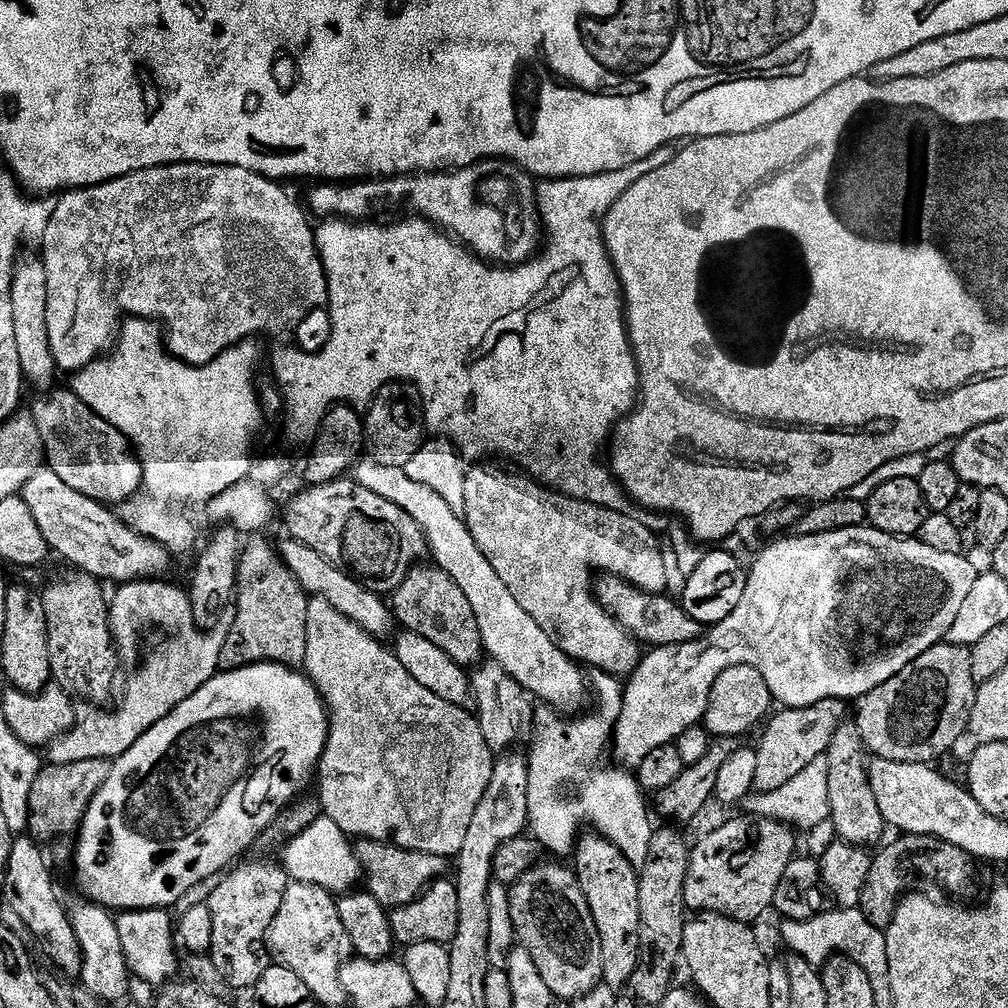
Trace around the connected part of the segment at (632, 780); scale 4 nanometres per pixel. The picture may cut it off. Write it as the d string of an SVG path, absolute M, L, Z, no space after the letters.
M607 670L597 671L594 676L596 677L591 677L590 680L594 700L596 696L596 709L593 712L585 711L583 714L576 714L569 718L547 706L540 706L535 709L534 733L530 738L532 749L527 749L526 752L528 777L530 778L530 786L528 787L530 832L541 849L548 851L549 848L556 855L553 857L571 857L578 843L578 837L581 835L580 827L583 826L584 820L589 820L596 827L593 829L599 835L607 838L614 846L618 846L618 850L622 850L622 854L626 854L626 858L631 864L643 866L648 861L648 851L654 831L650 804L649 801L648 804L644 801L646 793L631 771L620 766L600 768L600 759L603 758L604 751L609 751L612 733L622 714L624 684Z

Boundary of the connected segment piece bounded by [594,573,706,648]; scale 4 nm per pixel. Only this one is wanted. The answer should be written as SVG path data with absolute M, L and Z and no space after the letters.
M601 573L594 582L594 595L609 616L614 617L639 643L652 648L696 641L706 631L705 625L690 618L683 605L677 601L675 603L671 595L642 591L621 576Z

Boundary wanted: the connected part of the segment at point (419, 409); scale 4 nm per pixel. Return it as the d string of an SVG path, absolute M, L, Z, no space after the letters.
M393 382L387 384L381 392L372 399L372 403L367 405L364 416L364 434L370 448L376 451L375 457L384 462L389 462L397 466L402 466L414 454L418 454L420 447L426 443L426 413L424 411L424 400L420 396L420 391L415 384L405 384L403 382Z

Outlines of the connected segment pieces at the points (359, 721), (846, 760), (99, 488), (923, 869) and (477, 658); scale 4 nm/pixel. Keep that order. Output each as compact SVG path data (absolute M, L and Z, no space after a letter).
M313 596L309 599L306 610L306 658L302 668L314 687L320 691L324 706L328 710L330 723L324 752L318 765L318 799L323 815L330 817L349 838L362 840L381 840L384 844L396 844L406 850L418 850L426 854L455 858L462 850L462 842L466 838L466 830L470 830L470 822L474 818L474 810L478 810L478 802L482 802L482 794L486 794L486 786L490 786L490 774L494 763L494 753L486 746L486 738L482 738L480 722L468 708L450 706L438 694L430 694L420 683L410 678L406 666L398 662L395 651L391 647L383 648L377 637L371 636L362 626L358 626L346 614L338 614L334 606L326 602L326 598Z
M841 723L840 728L832 736L826 753L828 758L828 777L830 778L830 824L836 827L835 835L848 844L861 846L879 845L885 839L886 825L882 818L882 810L878 810L878 798L874 798L874 790L868 777L869 761L864 760L866 749L855 723Z
M71 390L55 392L41 395L44 397L34 401L30 407L38 434L41 435L43 459L47 467L52 468L54 474L58 474L58 478L62 478L62 482L70 486L70 490L78 490L78 494L86 494L86 498L97 500L99 504L120 506L124 501L133 499L141 491L143 472L140 469L140 461L130 451L124 437L97 423L96 412L90 410L90 406L86 406L86 402L82 402L82 398L78 398L75 392Z
M900 834L895 838L897 840L893 844L885 843L879 849L881 852L872 856L870 874L866 874L866 886L862 886L859 910L875 928L886 930L892 925L902 897L913 887L912 875L936 880L937 886L945 888L949 892L945 893L952 898L968 898L964 896L975 890L978 864L966 850L935 840L932 836Z
M435 566L424 567L411 568L395 592L391 593L390 607L395 623L401 629L434 642L438 650L446 650L446 654L450 654L450 658L454 658L454 662L461 664L465 670L479 665L486 653L482 634L478 630L478 618L474 618L474 609L470 606L470 598L462 594L458 582L454 582L450 574Z

